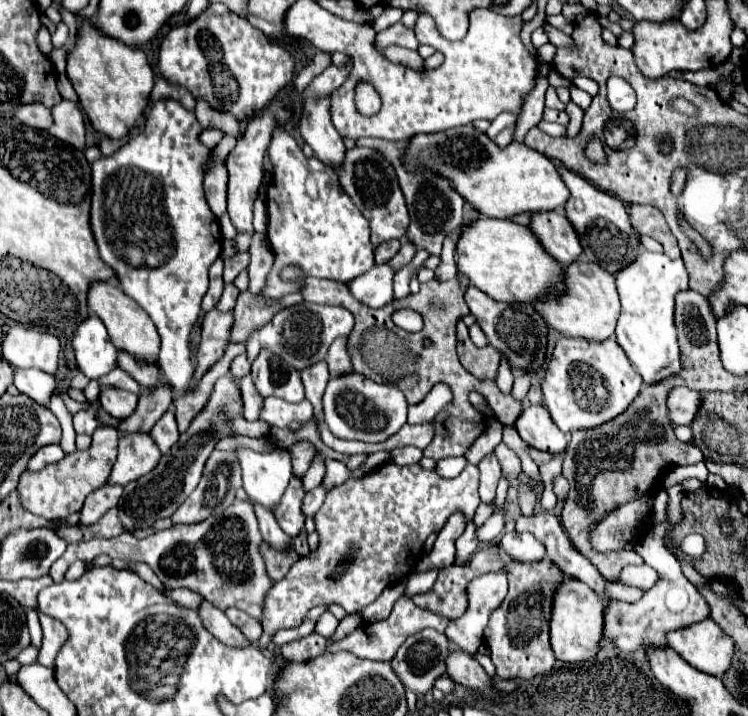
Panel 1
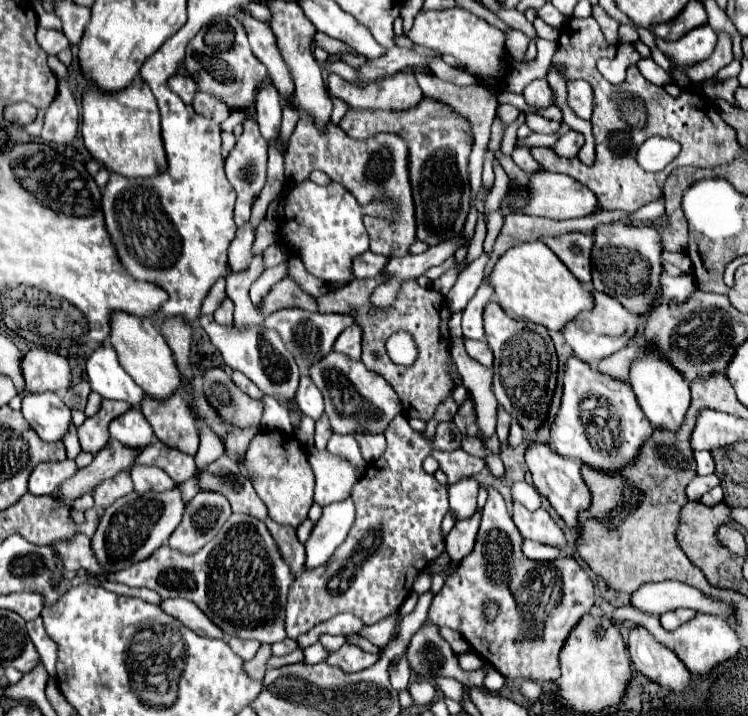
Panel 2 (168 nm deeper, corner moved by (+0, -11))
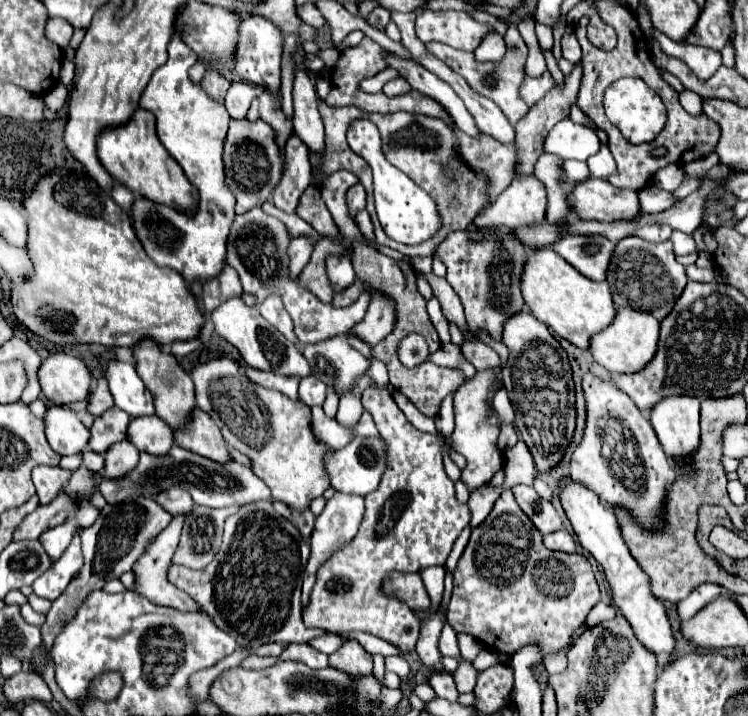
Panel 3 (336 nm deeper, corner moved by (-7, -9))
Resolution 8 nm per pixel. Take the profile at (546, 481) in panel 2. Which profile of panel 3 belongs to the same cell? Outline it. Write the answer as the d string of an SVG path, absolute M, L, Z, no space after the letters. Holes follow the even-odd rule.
M565 476L559 480L559 500L561 506L581 542L581 546L593 554L593 558L603 566L607 582L613 592L613 602L615 606L623 612L623 616L631 622L631 628L637 636L637 640L655 656L659 654L673 654L675 650L675 638L665 614L663 604L651 594L649 590L649 578L647 574L639 568L635 558L631 556L629 548L625 546L615 514L601 506L601 500L597 494L591 494L591 490L585 490L581 482L573 482L571 476Z

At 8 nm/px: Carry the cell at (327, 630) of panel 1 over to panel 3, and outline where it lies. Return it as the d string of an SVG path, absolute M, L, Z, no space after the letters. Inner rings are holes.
M327 632L325 636L319 636L315 640L311 640L311 646L317 648L319 652L325 652L325 654L333 654L339 650L339 646L345 642L345 638L341 638L339 634L331 634Z

